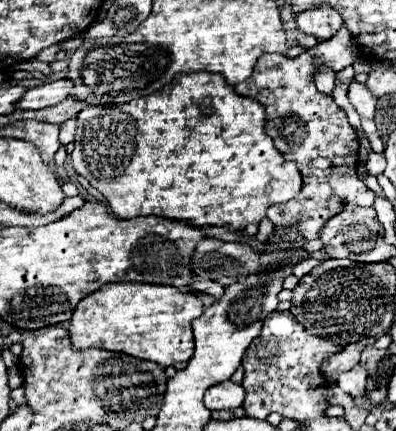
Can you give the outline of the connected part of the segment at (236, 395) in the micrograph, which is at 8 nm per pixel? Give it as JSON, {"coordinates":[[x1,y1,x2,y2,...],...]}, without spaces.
{"coordinates":[[223,381,221,385,213,385,205,391,205,407,209,411,221,411,221,409,235,409,241,407,245,399,245,389,233,381]]}

